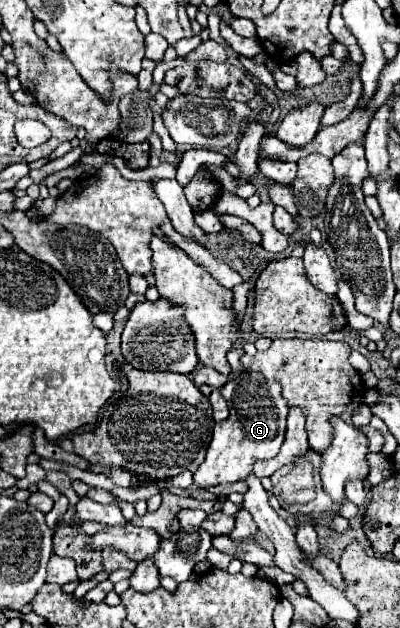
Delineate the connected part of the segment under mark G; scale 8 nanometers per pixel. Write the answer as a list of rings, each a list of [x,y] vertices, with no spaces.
[[[242,372],[238,378],[228,380],[220,392],[230,406],[230,416],[226,422],[214,426],[206,460],[200,464],[200,470],[194,476],[198,488],[244,480],[252,472],[256,460],[274,458],[284,442],[288,402],[284,402],[280,382],[266,380],[256,372]]]

